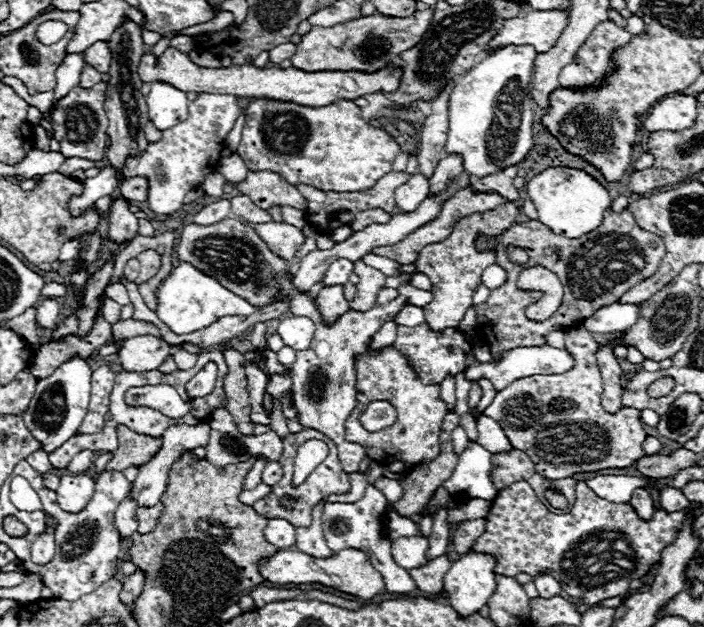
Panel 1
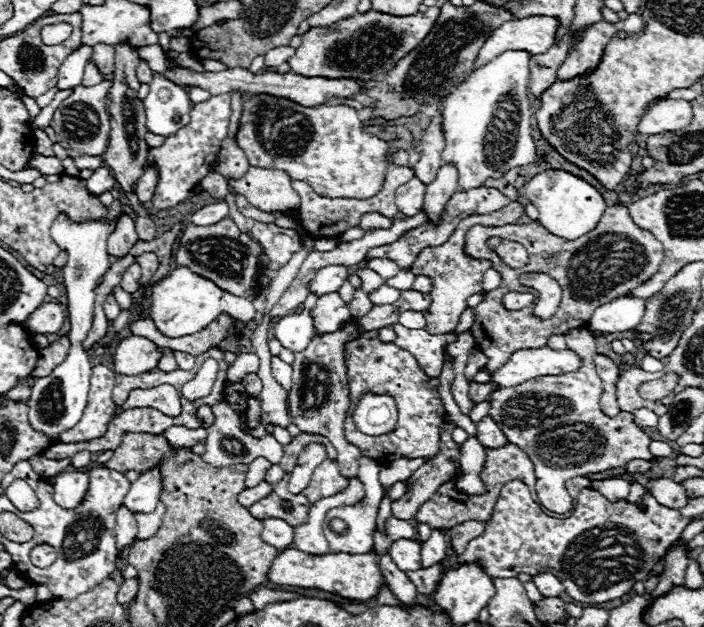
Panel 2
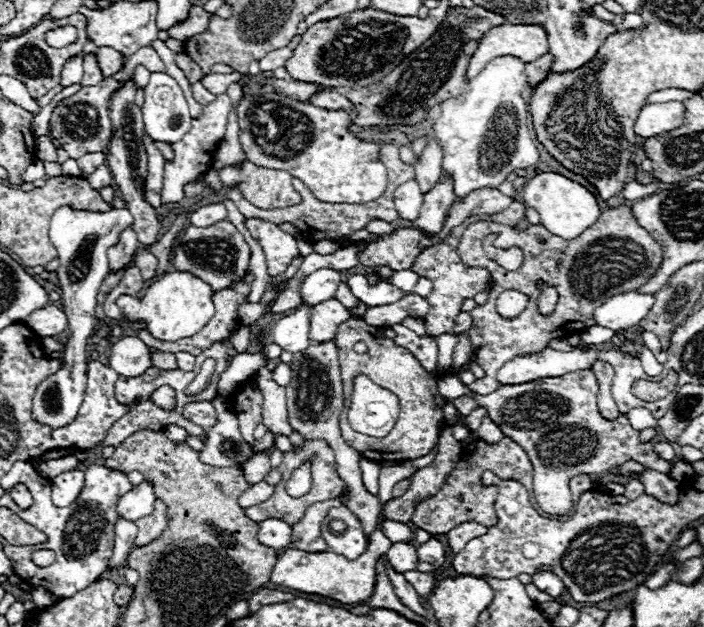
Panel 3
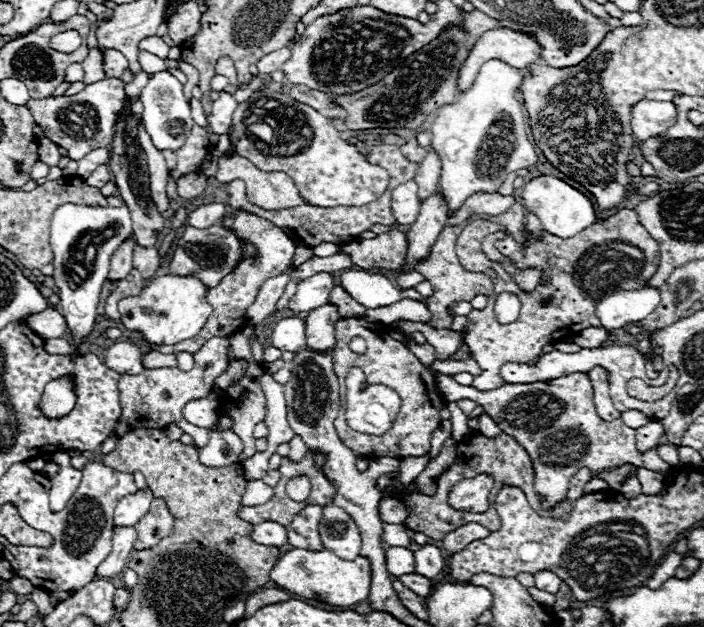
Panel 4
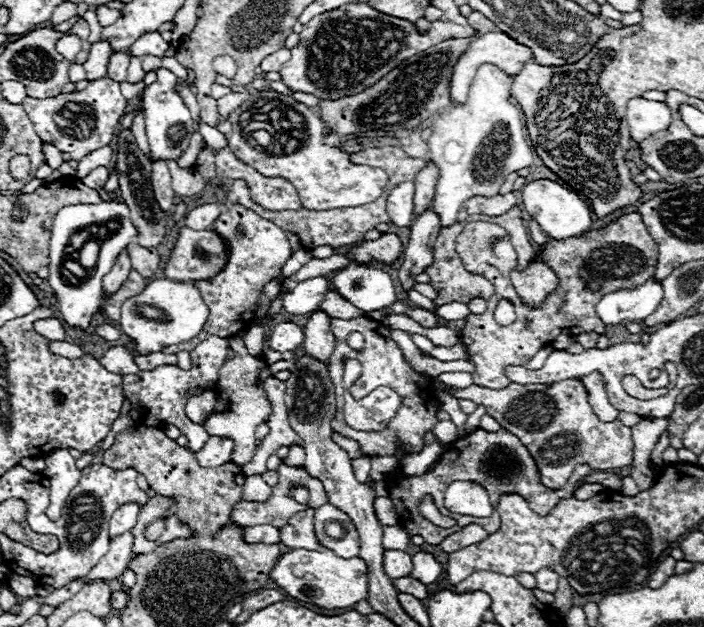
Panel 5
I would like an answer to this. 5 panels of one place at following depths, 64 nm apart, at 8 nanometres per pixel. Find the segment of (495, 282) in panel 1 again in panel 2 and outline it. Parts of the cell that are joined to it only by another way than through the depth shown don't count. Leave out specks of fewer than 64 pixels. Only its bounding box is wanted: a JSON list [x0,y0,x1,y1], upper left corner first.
[482,268,500,293]

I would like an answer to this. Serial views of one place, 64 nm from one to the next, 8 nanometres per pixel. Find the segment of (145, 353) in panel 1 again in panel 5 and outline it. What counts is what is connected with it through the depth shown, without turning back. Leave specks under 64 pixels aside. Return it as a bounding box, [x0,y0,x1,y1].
[100,346,138,376]

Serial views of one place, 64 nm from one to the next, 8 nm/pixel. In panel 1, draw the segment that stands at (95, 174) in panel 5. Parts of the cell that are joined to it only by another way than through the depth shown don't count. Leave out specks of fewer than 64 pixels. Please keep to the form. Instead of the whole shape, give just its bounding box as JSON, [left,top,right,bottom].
[70,166,118,216]

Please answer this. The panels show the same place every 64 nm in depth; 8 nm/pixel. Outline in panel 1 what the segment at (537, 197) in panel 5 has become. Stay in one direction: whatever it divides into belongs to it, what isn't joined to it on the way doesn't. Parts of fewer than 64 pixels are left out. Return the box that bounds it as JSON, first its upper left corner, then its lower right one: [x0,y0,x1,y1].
[526,168,610,238]

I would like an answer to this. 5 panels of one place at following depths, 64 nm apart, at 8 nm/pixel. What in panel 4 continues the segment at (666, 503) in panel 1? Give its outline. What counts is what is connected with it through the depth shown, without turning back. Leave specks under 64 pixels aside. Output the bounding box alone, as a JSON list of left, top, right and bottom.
[634,468,664,494]

